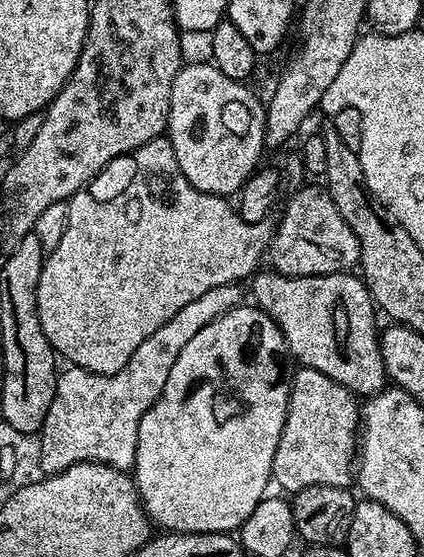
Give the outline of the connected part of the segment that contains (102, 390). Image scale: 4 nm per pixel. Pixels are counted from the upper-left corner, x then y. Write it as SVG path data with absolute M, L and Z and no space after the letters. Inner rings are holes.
M236 283L234 285L222 285L213 287L205 291L205 295L193 299L193 303L188 303L165 323L165 327L157 327L137 351L121 367L121 371L116 373L91 373L87 369L77 369L67 367L67 370L60 372L55 378L55 394L53 403L49 403L49 415L45 415L45 423L41 432L38 434L39 440L39 465L43 468L42 472L47 475L54 475L73 467L82 461L100 461L103 465L111 465L115 469L131 471L135 468L137 459L137 435L141 427L141 419L153 403L165 391L165 382L169 379L169 371L173 371L173 363L177 363L177 355L181 355L181 347L201 331L201 327L209 327L213 319L233 311L237 306L244 304L244 286Z

